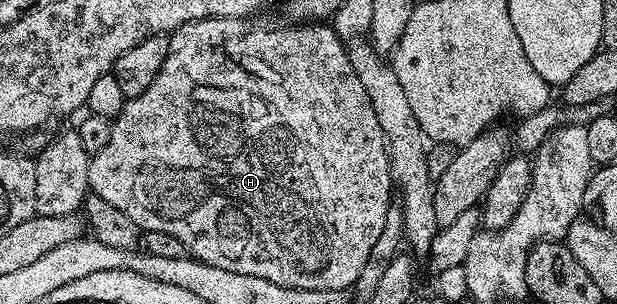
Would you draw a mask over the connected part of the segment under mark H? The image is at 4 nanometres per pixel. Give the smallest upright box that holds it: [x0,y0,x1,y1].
[89,17,391,288]

